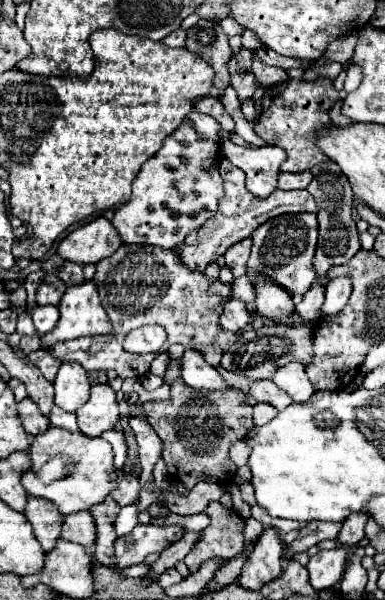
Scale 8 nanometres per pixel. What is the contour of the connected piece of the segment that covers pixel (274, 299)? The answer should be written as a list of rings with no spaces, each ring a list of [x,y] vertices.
[[[259,280],[255,290],[257,290],[257,300],[255,300],[257,314],[277,322],[287,322],[293,316],[295,304],[283,288],[277,288],[277,284],[273,284],[271,280]]]

